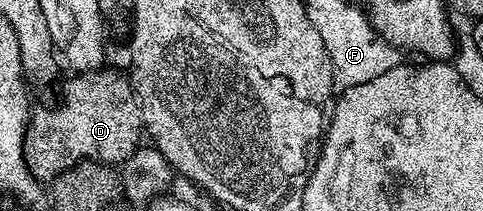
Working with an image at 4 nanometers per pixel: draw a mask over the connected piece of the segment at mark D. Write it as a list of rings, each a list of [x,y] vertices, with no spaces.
[[[111,67],[93,69],[90,73],[74,73],[62,85],[62,102],[55,109],[35,108],[26,125],[24,155],[26,165],[34,180],[39,183],[53,182],[66,169],[82,161],[100,161],[103,165],[118,167],[137,151],[144,141],[142,109],[138,106],[138,97],[134,86],[125,72],[117,73]]]

